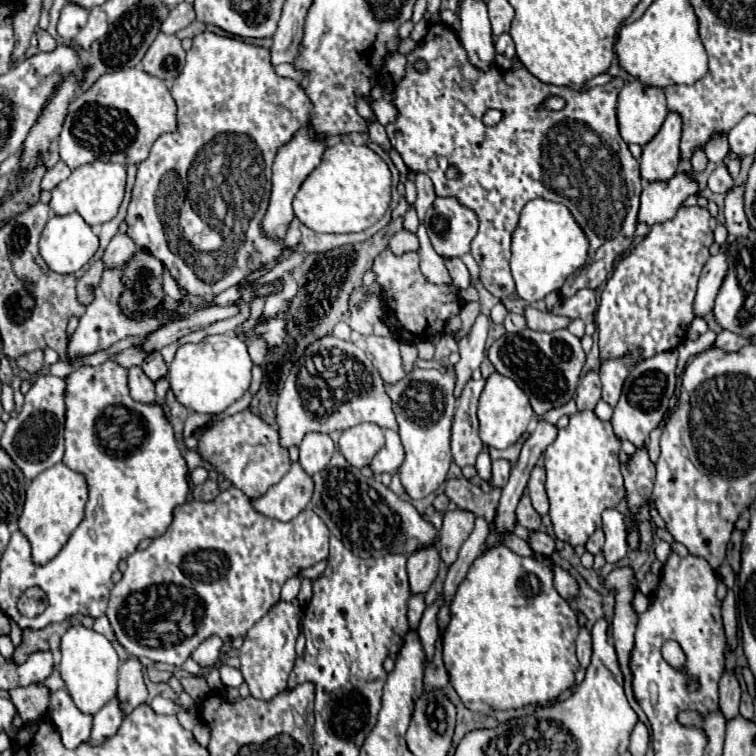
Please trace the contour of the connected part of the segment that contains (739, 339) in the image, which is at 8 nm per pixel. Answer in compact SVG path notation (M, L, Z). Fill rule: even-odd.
M722 330L720 334L718 334L718 338L716 338L716 346L718 348L722 348L722 350L726 350L726 352L736 352L736 350L740 350L742 346L746 346L750 342L750 338L748 336L740 336L740 334L732 334L730 330Z

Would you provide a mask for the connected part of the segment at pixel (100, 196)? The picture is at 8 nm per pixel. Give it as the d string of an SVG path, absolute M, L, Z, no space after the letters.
M90 162L88 166L80 166L72 170L70 178L60 182L52 190L50 208L60 216L78 212L86 220L86 224L96 226L116 216L122 204L122 198L124 198L124 190L126 190L126 168L124 166L112 164L112 162Z

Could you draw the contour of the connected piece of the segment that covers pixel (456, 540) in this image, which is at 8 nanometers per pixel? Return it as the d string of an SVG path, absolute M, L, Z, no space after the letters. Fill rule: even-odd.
M452 510L444 514L444 524L440 528L440 540L436 542L436 548L446 566L456 562L460 546L474 528L474 518L476 516L468 510Z

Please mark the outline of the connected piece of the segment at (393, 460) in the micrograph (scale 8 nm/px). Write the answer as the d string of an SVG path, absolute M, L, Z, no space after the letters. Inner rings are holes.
M384 430L386 434L386 444L384 448L374 456L370 468L376 474L388 472L388 474L398 474L400 462L404 462L404 448L400 442L400 436L394 430Z

